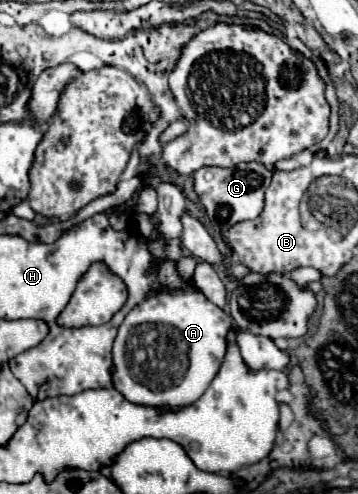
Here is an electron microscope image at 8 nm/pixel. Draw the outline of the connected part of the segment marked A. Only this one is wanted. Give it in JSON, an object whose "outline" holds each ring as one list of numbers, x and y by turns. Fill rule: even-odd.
{"outline":[[200,291,160,293,158,297,142,301,126,315,114,341,114,389,118,389,128,401,142,405,170,405,178,409,194,403,220,369,220,363,226,355,226,335,230,329,232,319]]}

